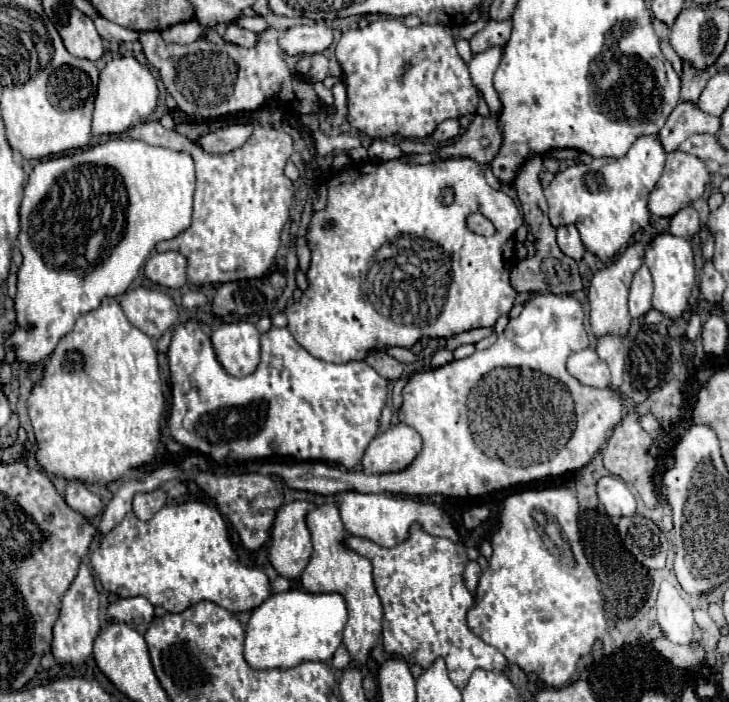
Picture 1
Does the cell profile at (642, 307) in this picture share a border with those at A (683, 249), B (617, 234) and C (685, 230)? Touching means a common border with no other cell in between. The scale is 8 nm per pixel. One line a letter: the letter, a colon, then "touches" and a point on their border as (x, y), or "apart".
A: touches (652, 282)
B: apart
C: apart

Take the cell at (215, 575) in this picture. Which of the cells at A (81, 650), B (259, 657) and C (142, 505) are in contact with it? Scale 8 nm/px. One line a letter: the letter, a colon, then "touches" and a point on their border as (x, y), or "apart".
A: touches (91, 569)
B: touches (260, 603)
C: touches (151, 517)

